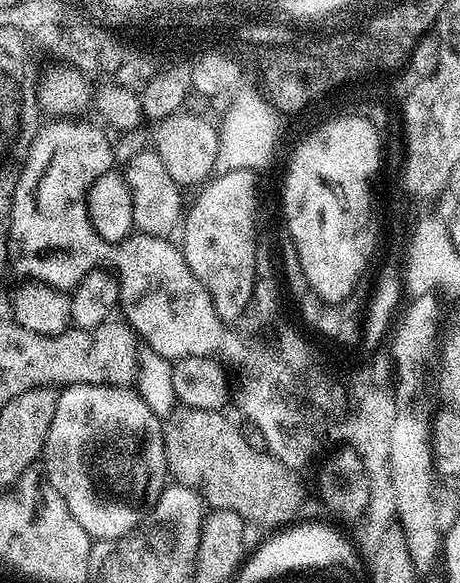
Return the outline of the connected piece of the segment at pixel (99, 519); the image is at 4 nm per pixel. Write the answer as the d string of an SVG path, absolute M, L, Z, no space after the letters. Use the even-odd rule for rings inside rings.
M79 384L78 386L66 386L58 393L55 420L51 420L51 432L47 432L47 440L45 441L43 469L47 477L49 477L50 484L55 488L55 492L59 492L59 496L63 496L67 508L71 508L71 516L75 516L75 520L79 520L79 524L83 524L83 528L88 532L90 539L116 540L124 538L126 534L133 533L145 521L145 517L159 500L159 496L165 491L169 469L167 468L165 449L163 448L162 425L162 419L157 418L155 412L151 412L151 408L147 408L147 404L136 389L129 386Z

